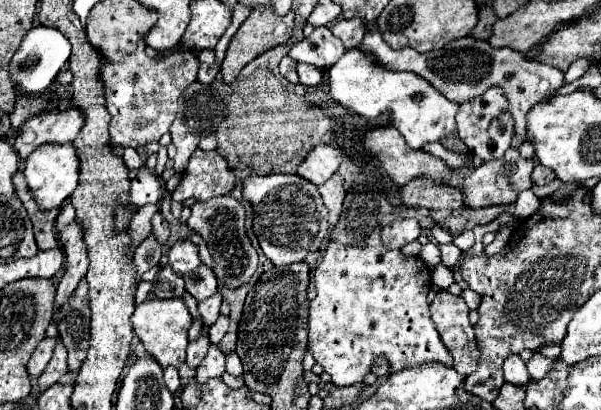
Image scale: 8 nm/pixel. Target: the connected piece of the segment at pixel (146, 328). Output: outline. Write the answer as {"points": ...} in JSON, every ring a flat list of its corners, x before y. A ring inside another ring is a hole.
{"points":[[145,299,141,305,137,305,135,313,131,315,133,331,145,345,147,353,161,365,161,367,179,367,185,361,185,349,187,349,187,329,191,327,191,313,183,299]]}

